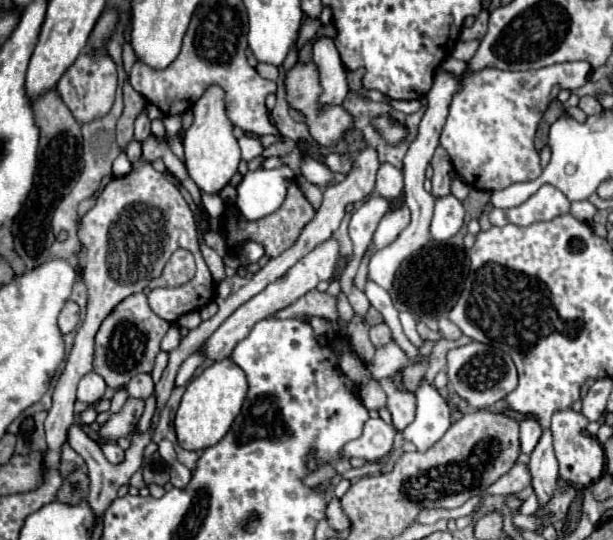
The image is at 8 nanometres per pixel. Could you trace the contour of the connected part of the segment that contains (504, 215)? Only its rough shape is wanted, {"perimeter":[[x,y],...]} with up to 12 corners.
{"perimeter":[[555,186],[539,188],[525,204],[491,210],[495,226],[551,220],[571,202]]}

